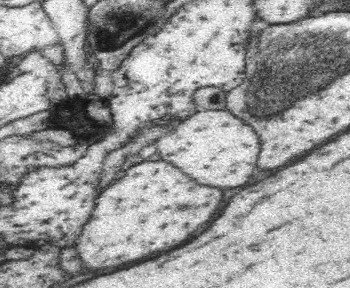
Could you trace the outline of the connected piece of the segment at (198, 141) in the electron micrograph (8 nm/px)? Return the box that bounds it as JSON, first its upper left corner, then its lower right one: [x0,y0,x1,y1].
[151,109,260,189]

